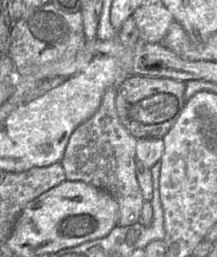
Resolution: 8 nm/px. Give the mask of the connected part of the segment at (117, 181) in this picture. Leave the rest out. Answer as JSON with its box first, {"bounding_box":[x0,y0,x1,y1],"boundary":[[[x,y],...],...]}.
{"bounding_box":[61,86,144,226],"boundary":[[[118,86],[109,87],[96,113],[80,124],[70,136],[61,160],[65,181],[82,181],[109,192],[118,202],[117,226],[139,222],[144,199],[136,177],[136,143],[119,120],[115,99]]]}

